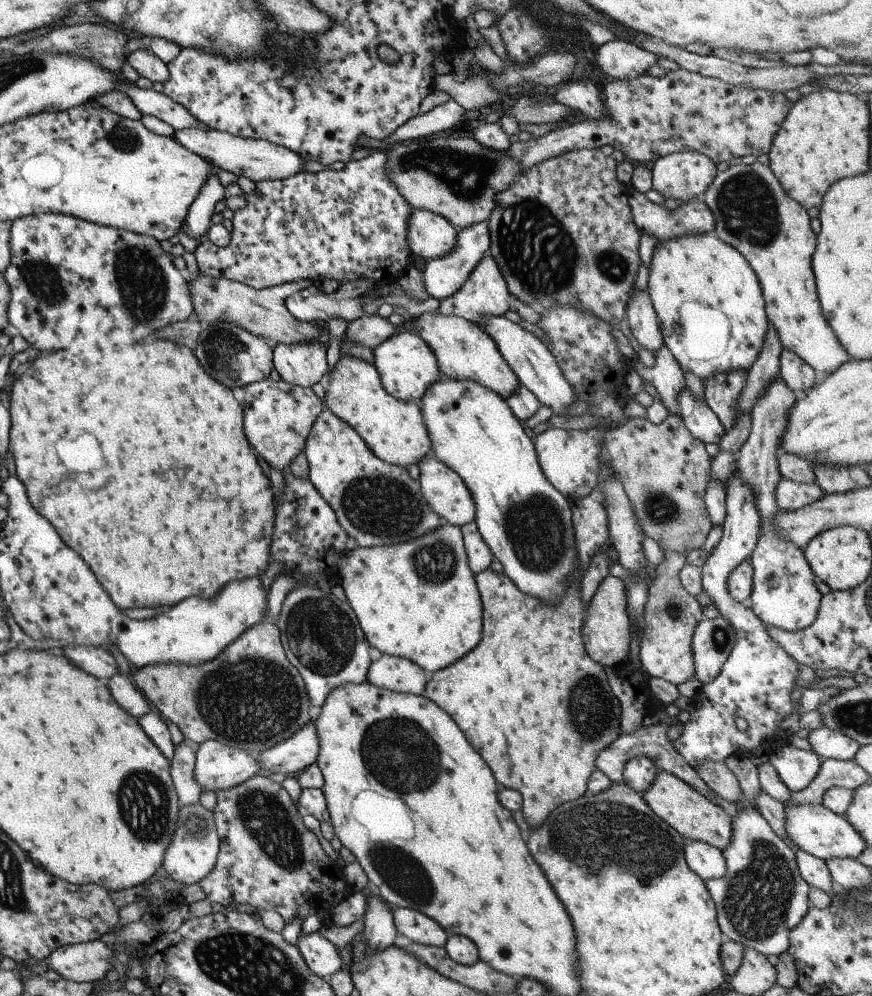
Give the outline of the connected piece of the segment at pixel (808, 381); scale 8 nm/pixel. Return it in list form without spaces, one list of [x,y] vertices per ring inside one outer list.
[[[782,349],[779,357],[779,378],[792,390],[807,390],[815,386],[819,376],[792,350]]]

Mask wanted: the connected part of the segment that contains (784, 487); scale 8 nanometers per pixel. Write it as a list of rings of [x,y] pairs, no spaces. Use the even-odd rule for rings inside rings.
[[[781,476],[774,488],[775,502],[784,511],[797,511],[798,508],[819,500],[823,495],[824,492],[817,486],[816,481],[796,483]]]

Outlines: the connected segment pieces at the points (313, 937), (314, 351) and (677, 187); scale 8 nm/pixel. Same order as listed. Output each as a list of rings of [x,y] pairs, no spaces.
[[[317,931],[300,933],[295,945],[309,970],[319,978],[328,979],[343,968],[338,950]]]
[[[319,341],[274,343],[271,349],[274,369],[289,384],[316,389],[318,380],[329,370],[326,345]]]
[[[671,153],[653,161],[650,169],[652,189],[665,199],[686,203],[705,192],[717,172],[715,163],[704,154]]]

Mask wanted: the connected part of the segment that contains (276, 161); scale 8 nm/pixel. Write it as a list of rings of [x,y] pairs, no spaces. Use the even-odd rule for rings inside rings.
[[[201,123],[174,130],[171,135],[183,148],[206,159],[215,170],[226,170],[235,176],[244,176],[251,182],[284,179],[301,172],[302,158],[285,147],[270,143],[268,140],[241,138],[225,131],[207,129]]]

